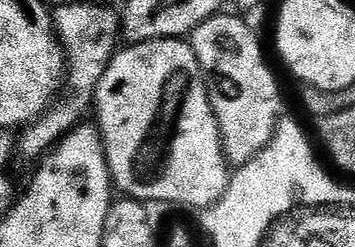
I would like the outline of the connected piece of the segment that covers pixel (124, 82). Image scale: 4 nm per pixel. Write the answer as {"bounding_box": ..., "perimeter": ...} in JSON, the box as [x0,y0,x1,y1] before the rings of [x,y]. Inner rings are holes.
{"bounding_box":[94,38,230,209],"perimeter":[[[183,38],[178,39],[155,39],[145,43],[134,43],[117,50],[113,55],[106,73],[102,73],[102,81],[98,81],[96,101],[94,104],[95,126],[100,132],[100,140],[104,142],[104,156],[108,162],[108,171],[112,174],[113,184],[120,187],[125,196],[152,203],[177,203],[180,207],[200,207],[207,209],[213,207],[226,193],[230,178],[230,164],[224,157],[224,146],[220,140],[220,126],[212,112],[212,106],[208,100],[208,86],[204,84],[204,74],[196,60],[196,54],[191,42]]]}

